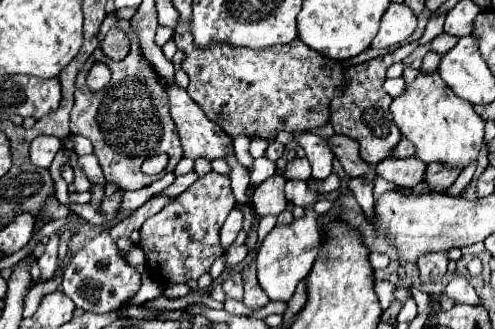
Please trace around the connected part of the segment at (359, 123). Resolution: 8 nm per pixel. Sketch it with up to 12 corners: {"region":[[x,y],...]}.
{"region":[[431,18],[417,42],[349,66],[329,124],[375,166],[397,146],[385,72],[443,32]]}

